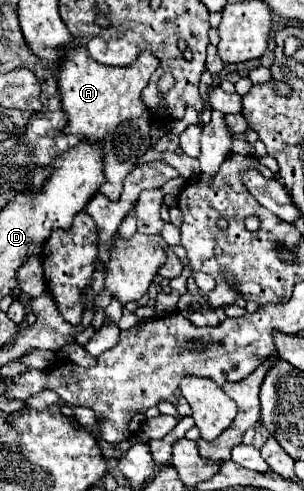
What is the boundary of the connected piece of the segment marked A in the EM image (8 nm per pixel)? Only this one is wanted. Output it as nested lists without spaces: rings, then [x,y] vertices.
[[[82,46],[70,48],[64,54],[64,64],[58,72],[62,108],[68,116],[68,126],[64,132],[80,134],[88,142],[104,140],[108,144],[108,166],[104,170],[106,182],[100,188],[100,194],[104,194],[108,200],[120,198],[124,178],[150,148],[152,116],[142,102],[142,90],[156,68],[156,56],[150,52],[140,52],[136,64],[128,66],[98,64]]]

